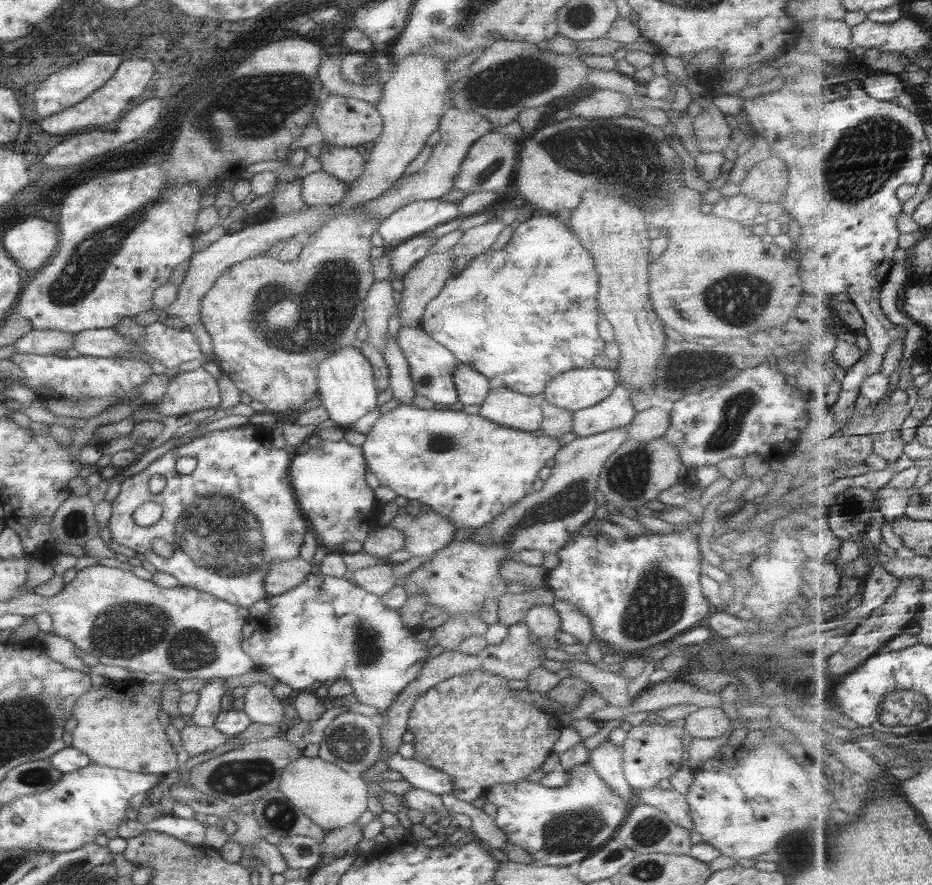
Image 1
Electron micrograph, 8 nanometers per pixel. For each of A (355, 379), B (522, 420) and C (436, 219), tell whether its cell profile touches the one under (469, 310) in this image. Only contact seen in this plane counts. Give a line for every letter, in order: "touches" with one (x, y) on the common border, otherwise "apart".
A: apart
B: touches (518, 392)
C: apart

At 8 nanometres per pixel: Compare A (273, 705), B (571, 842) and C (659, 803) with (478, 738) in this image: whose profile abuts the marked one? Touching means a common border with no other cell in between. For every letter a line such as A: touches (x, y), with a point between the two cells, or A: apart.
A: apart
B: touches (502, 783)
C: apart

